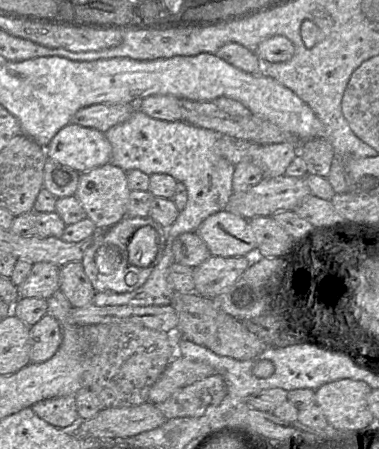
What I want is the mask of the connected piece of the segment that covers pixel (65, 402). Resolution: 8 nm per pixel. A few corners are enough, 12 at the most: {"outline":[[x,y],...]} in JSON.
{"outline":[[75,396],[45,399],[31,408],[59,429],[80,421]]}

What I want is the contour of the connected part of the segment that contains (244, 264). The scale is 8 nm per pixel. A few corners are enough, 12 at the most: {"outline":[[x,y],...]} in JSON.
{"outline":[[211,255],[193,268],[195,292],[213,298],[253,257]]}

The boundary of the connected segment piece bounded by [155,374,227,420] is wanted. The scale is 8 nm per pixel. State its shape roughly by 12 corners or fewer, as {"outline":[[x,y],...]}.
{"outline":[[214,374],[155,404],[165,418],[201,417],[227,395]]}

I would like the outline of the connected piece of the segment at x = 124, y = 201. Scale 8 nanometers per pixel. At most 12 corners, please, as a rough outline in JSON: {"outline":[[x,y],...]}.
{"outline":[[112,163],[80,173],[75,193],[98,231],[127,216],[126,172]]}

